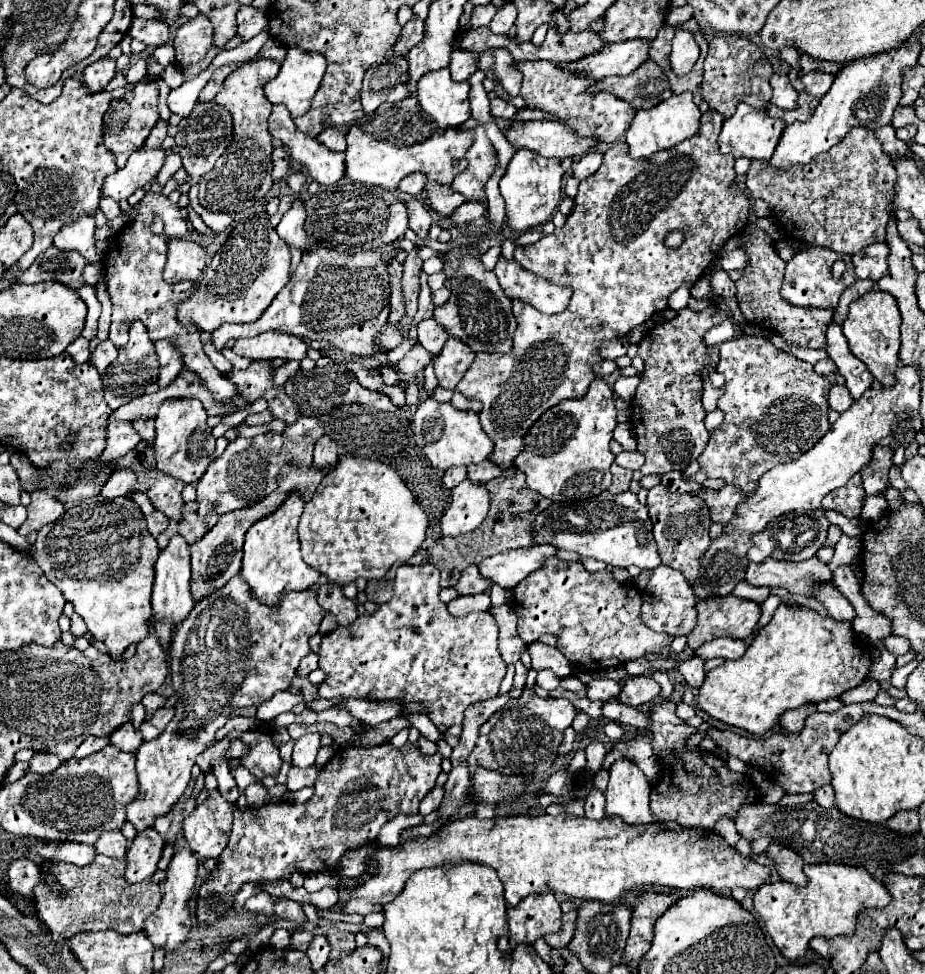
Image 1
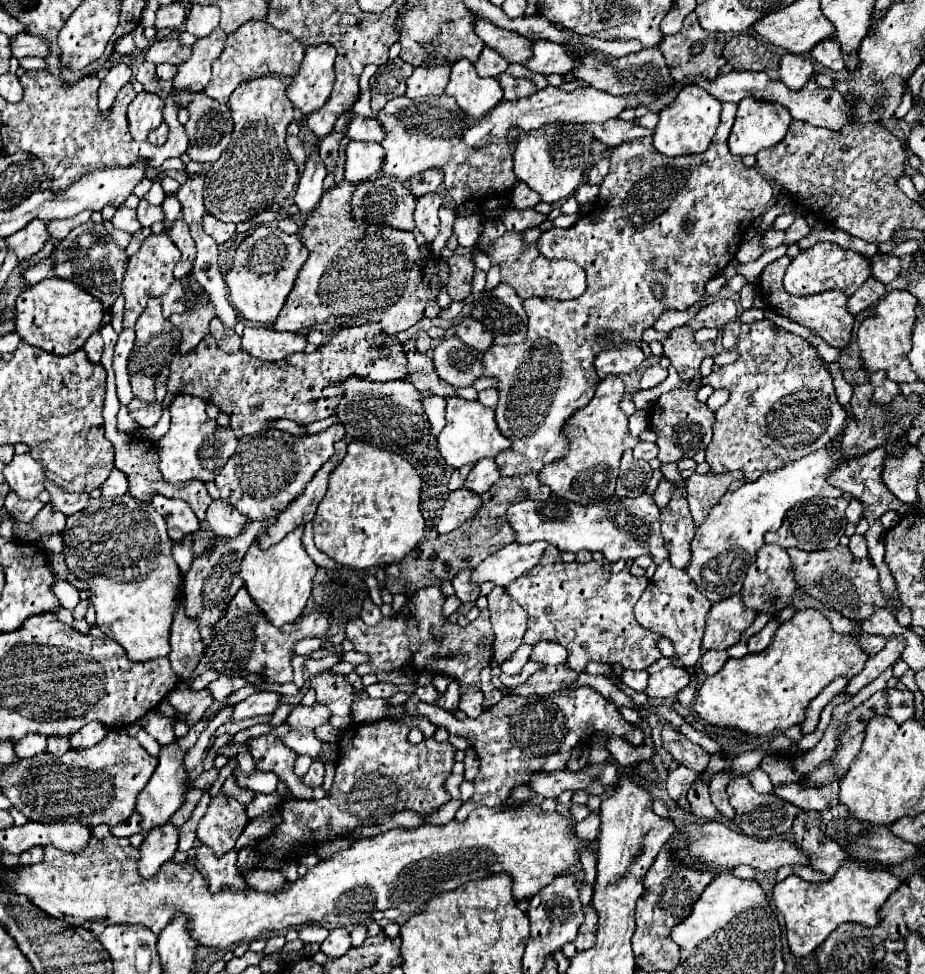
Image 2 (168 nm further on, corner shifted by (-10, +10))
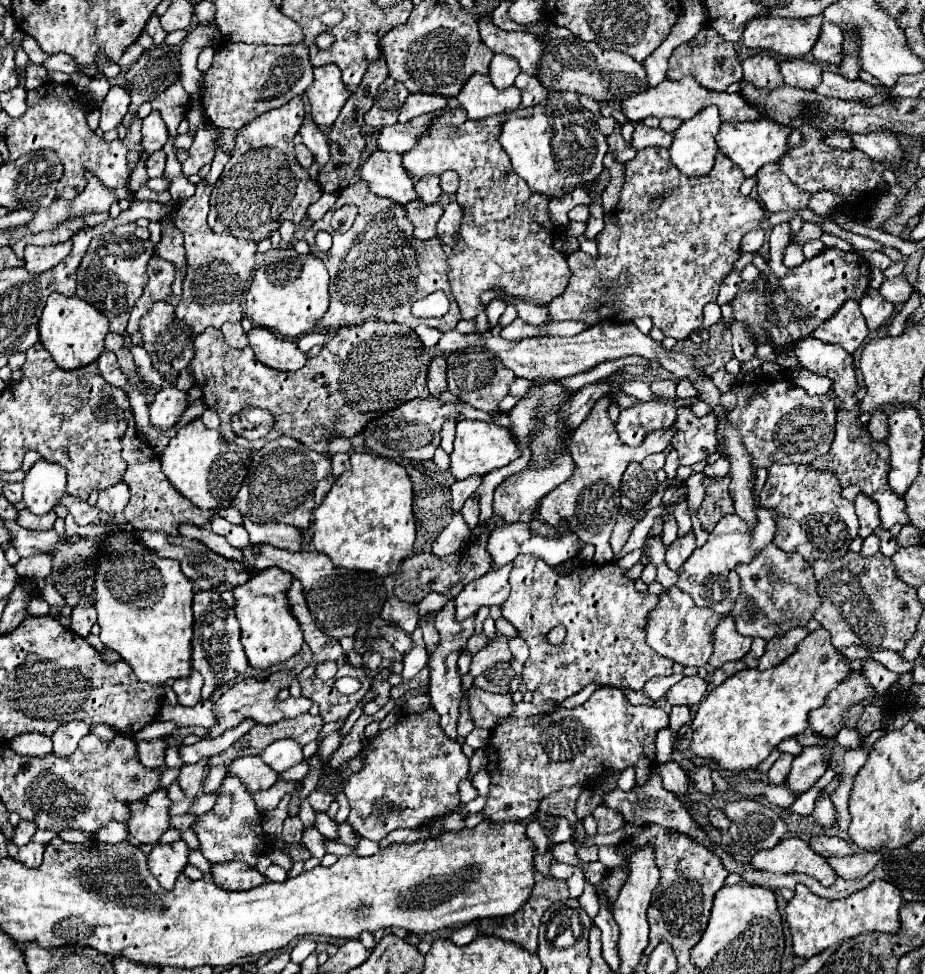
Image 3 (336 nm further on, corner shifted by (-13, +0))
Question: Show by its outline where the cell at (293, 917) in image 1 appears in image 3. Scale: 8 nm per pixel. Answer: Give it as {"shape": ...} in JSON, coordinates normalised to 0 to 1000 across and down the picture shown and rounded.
{"shape":[[[245,885],[228,889],[230,906],[243,914],[271,914],[289,906],[284,897],[269,891],[265,885]]]}

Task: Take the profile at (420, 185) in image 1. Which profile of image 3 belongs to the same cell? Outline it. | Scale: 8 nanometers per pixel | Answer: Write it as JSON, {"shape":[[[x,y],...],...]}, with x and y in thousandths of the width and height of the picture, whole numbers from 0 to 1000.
{"shape":[[[481,177],[481,179],[477,179],[477,193],[479,193],[479,197],[481,199],[492,199],[494,197],[494,193],[496,193],[496,181],[494,181],[494,177]]]}

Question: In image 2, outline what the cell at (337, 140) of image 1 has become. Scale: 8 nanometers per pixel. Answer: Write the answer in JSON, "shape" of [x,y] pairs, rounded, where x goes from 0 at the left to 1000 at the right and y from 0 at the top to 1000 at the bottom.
{"shape":[[[383,119],[376,127],[376,136],[374,140],[378,144],[402,144],[402,146],[411,146],[415,142],[415,133],[413,129],[406,125],[406,121],[391,121],[391,119]]]}

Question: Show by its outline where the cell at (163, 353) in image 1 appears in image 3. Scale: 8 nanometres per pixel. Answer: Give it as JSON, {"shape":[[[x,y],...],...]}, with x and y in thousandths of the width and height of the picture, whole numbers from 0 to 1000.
{"shape":[[[217,185],[206,203],[191,209],[191,224],[187,230],[200,242],[200,263],[202,281],[198,287],[198,304],[189,316],[191,326],[200,329],[211,343],[217,343],[224,335],[239,337],[243,331],[263,329],[263,300],[271,294],[276,279],[278,251],[271,246],[261,246],[243,240],[232,240],[224,232],[228,191]]]}

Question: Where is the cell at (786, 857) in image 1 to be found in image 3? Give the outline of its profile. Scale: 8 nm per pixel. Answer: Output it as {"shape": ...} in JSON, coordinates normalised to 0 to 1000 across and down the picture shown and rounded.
{"shape":[[[929,875],[914,881],[894,881],[898,891],[911,901],[911,903],[926,903],[942,895],[946,887],[952,883],[952,875]]]}

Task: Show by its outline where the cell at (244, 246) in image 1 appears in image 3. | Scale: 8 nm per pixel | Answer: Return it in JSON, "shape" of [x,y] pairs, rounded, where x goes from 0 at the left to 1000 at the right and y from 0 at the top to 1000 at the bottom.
{"shape":[[[304,257],[302,271],[284,273],[276,279],[274,292],[265,302],[265,322],[280,335],[291,337],[308,347],[323,347],[341,337],[356,316],[356,281],[351,271],[334,261],[323,263],[312,257]]]}

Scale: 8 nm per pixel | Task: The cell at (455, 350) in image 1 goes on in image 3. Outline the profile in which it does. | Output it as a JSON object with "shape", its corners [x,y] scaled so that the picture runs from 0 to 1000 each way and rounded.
{"shape":[[[507,357],[485,366],[483,392],[485,392],[485,402],[492,405],[503,415],[522,423],[537,423],[539,413],[550,405],[550,396],[557,392],[557,384],[544,378],[544,372],[535,363],[522,357]]]}

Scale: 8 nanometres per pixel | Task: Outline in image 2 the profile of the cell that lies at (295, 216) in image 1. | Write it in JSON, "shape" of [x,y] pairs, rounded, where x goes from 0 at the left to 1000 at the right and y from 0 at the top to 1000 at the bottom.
{"shape":[[[339,154],[337,160],[331,164],[331,172],[324,181],[320,199],[318,199],[318,209],[322,211],[322,216],[326,220],[335,220],[342,209],[346,207],[350,193],[348,193],[348,185],[352,181],[352,172],[348,168],[348,164],[344,162],[344,156]]]}

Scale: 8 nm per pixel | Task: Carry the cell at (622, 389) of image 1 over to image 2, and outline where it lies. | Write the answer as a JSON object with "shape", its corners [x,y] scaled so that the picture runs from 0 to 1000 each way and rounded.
{"shape":[[[703,376],[703,378],[694,384],[694,398],[705,398],[705,396],[714,394],[720,386],[722,386],[722,380],[718,380],[718,378],[714,378],[714,376]]]}

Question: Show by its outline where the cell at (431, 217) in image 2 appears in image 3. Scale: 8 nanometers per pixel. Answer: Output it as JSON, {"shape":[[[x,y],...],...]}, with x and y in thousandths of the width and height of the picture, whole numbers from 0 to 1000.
{"shape":[[[457,181],[449,187],[449,193],[455,201],[455,207],[459,207],[459,209],[472,209],[475,207],[475,201],[477,201],[475,181]]]}

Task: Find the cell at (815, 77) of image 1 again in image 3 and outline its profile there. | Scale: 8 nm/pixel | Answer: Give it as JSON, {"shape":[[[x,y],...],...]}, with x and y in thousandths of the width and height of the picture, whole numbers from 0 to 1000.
{"shape":[[[890,21],[890,29],[885,35],[885,41],[881,43],[881,49],[877,51],[879,60],[888,66],[909,66],[909,51],[911,51],[911,31],[896,21]]]}

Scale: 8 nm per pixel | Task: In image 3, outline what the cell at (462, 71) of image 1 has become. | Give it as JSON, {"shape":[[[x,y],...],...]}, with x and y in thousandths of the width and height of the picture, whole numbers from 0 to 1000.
{"shape":[[[535,55],[533,64],[531,64],[529,80],[535,90],[546,92],[548,88],[552,88],[557,84],[561,74],[563,74],[563,70],[561,70],[561,66],[557,66],[557,62],[550,62],[550,57],[544,57],[544,55]]]}

